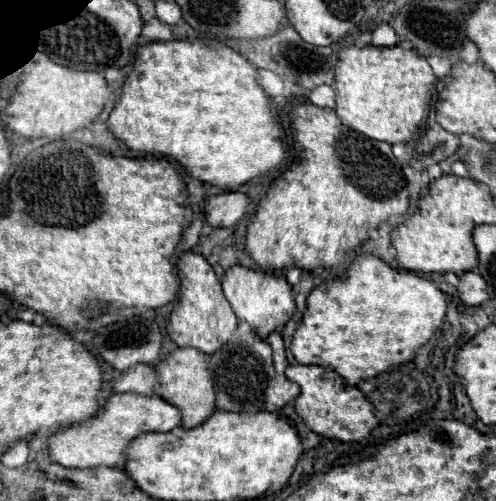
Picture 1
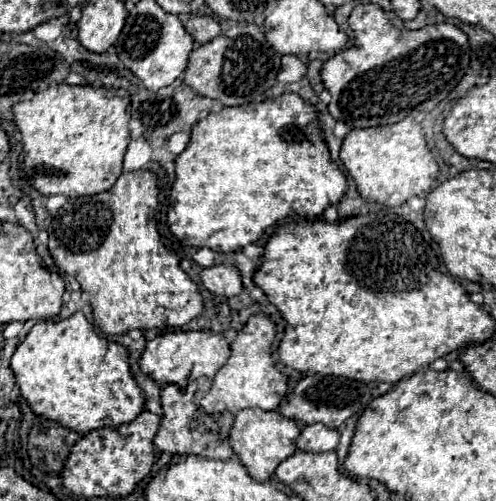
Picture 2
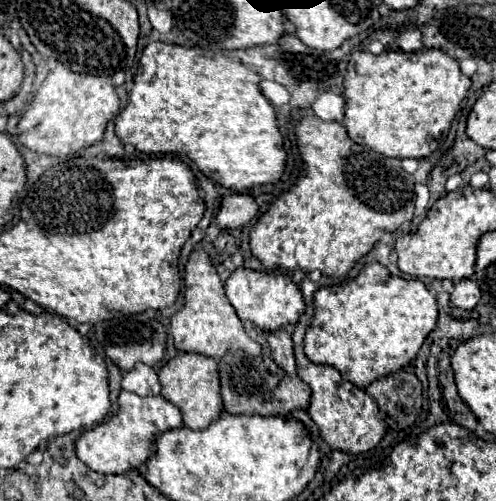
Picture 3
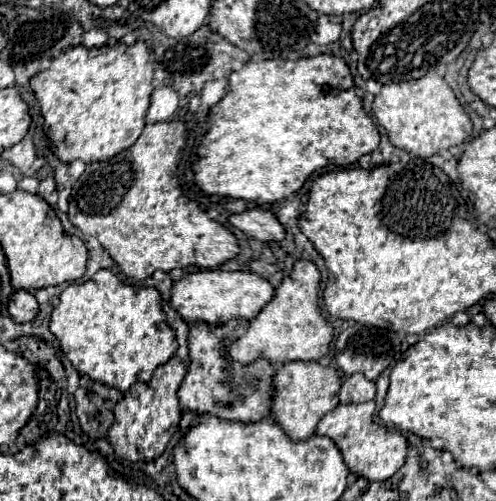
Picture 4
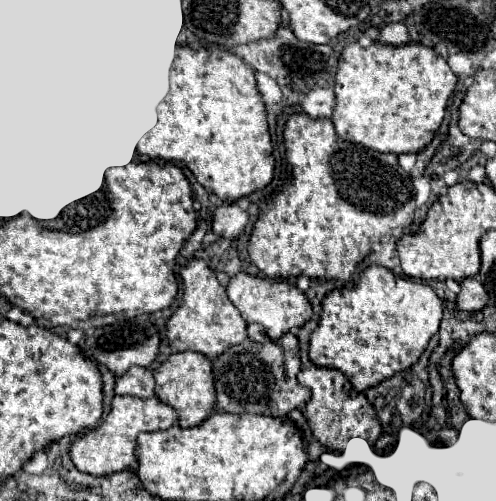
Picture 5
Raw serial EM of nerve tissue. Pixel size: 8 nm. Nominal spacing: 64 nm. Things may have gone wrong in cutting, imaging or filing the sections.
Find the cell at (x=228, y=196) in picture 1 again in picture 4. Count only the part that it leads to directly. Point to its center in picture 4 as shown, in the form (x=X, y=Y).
(x=258, y=224)

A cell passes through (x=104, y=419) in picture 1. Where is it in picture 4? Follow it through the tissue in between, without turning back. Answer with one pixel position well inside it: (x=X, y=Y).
(x=369, y=451)

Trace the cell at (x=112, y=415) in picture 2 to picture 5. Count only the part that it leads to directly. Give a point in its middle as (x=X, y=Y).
(x=382, y=326)

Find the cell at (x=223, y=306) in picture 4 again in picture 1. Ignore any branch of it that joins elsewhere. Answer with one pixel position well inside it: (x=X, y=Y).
(x=264, y=304)

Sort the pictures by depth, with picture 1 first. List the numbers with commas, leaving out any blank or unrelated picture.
1, 5, 3, 4, 2

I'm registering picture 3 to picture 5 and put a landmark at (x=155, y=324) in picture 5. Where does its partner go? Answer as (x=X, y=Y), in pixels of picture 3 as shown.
(x=155, y=320)

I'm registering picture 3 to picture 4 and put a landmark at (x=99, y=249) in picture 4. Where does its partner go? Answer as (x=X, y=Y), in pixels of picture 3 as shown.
(x=384, y=245)

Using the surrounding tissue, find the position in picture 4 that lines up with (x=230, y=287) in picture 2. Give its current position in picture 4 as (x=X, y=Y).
(x=269, y=234)

